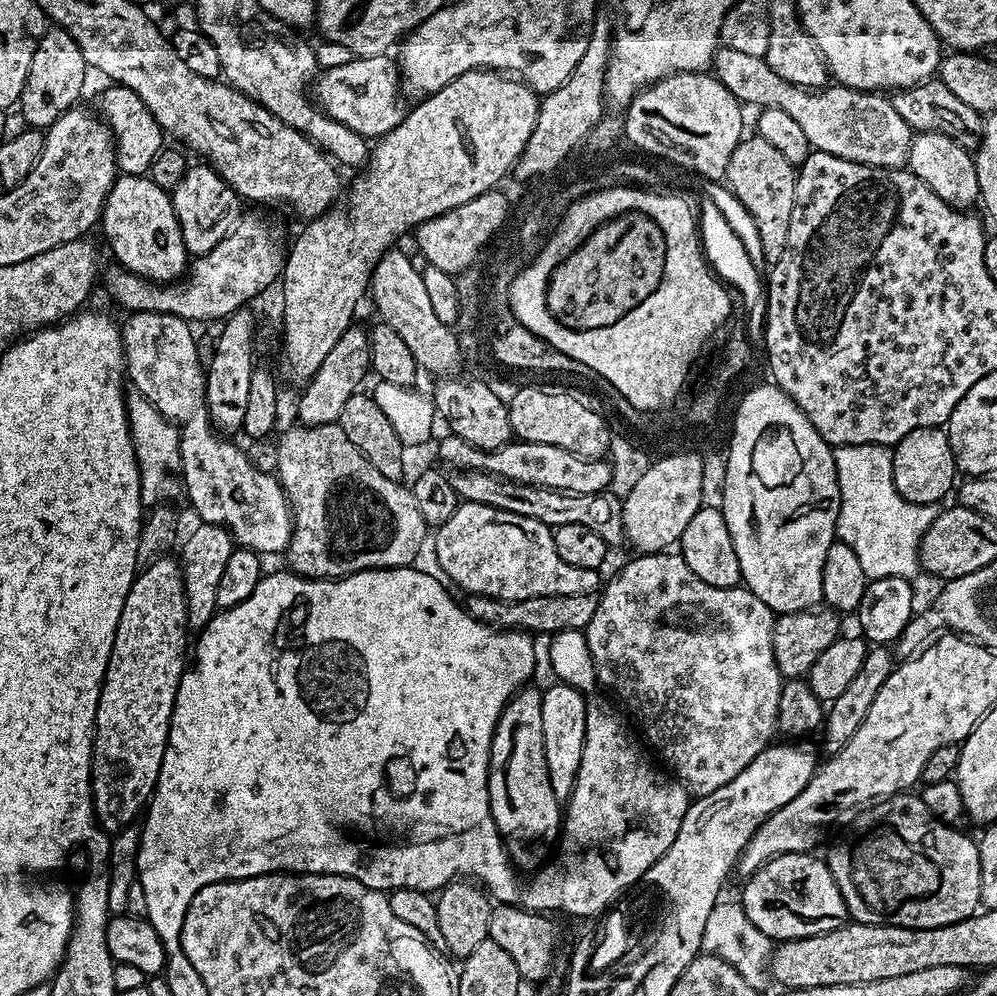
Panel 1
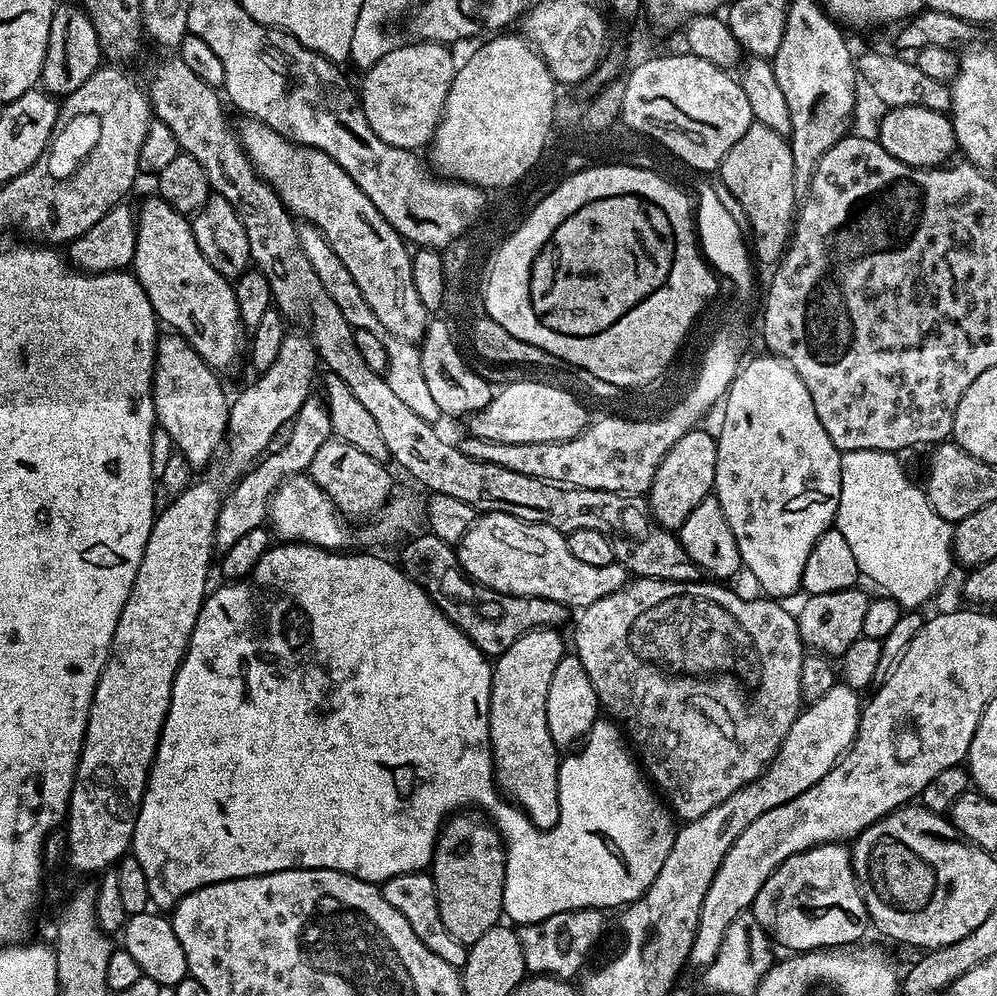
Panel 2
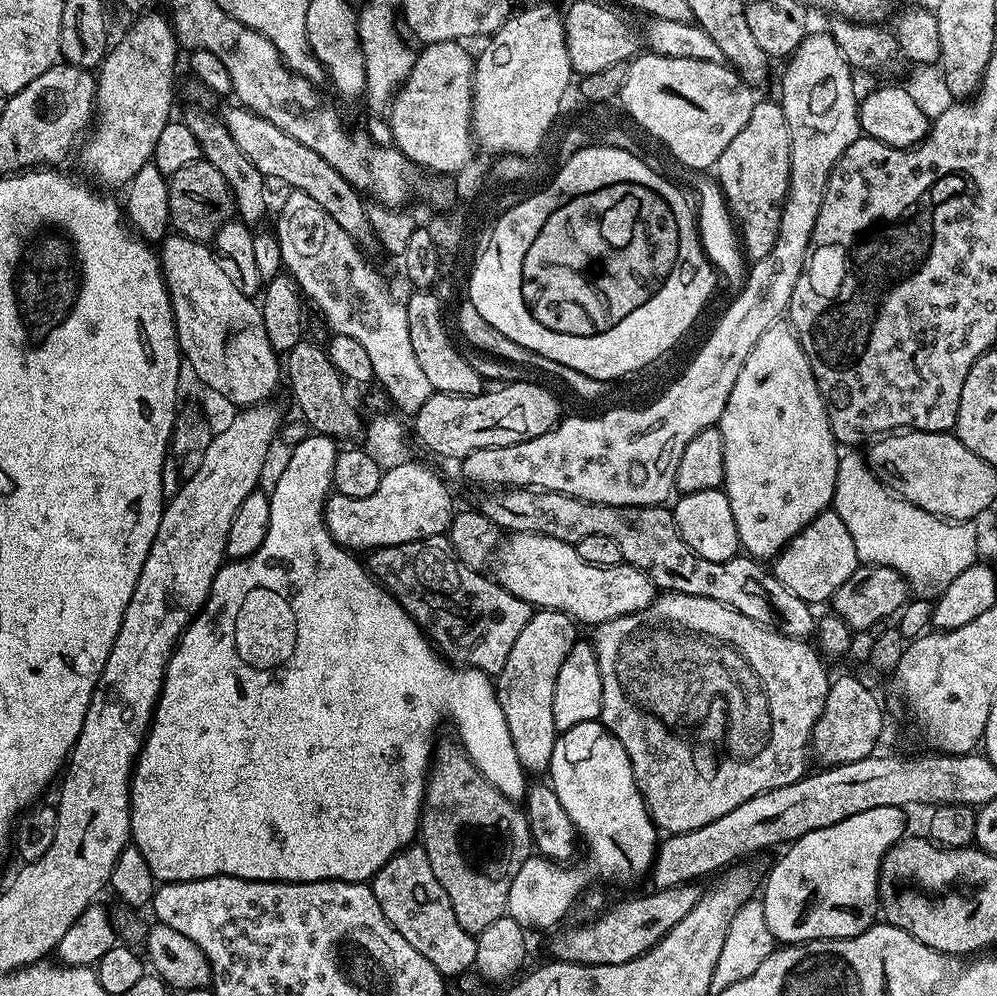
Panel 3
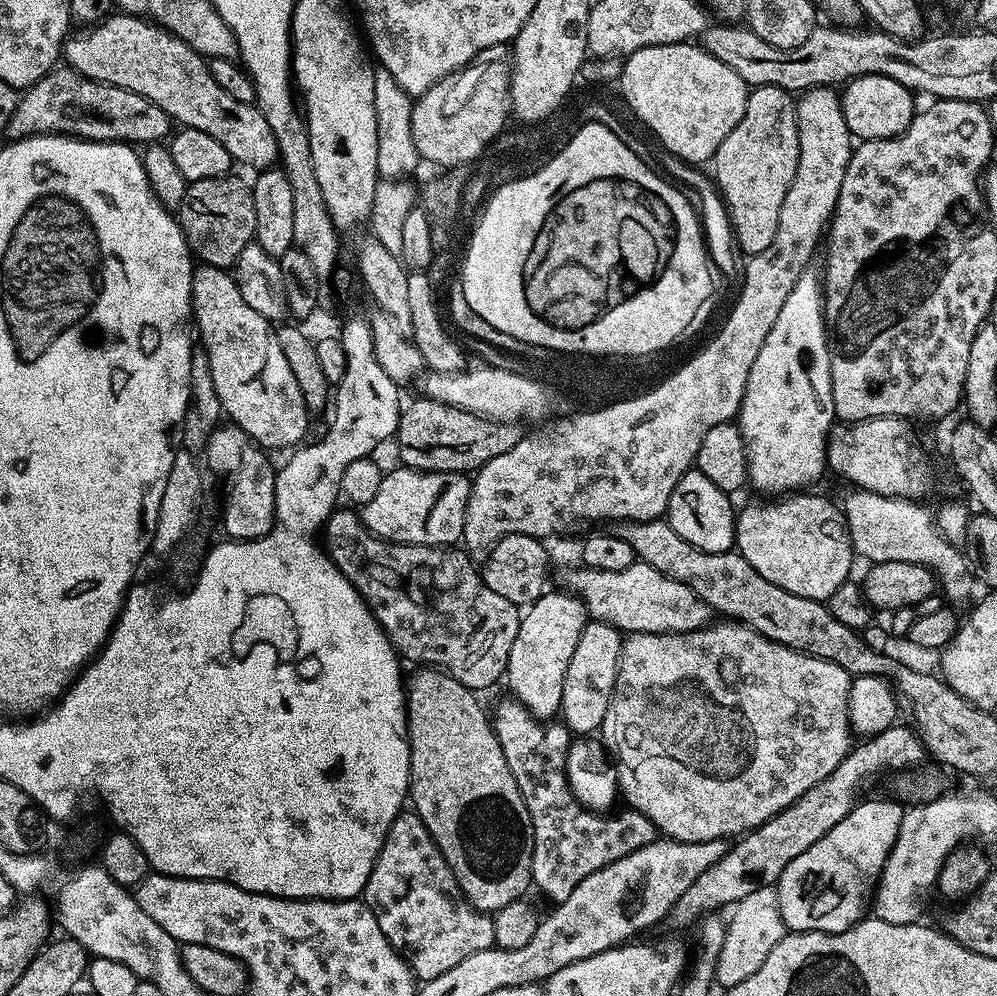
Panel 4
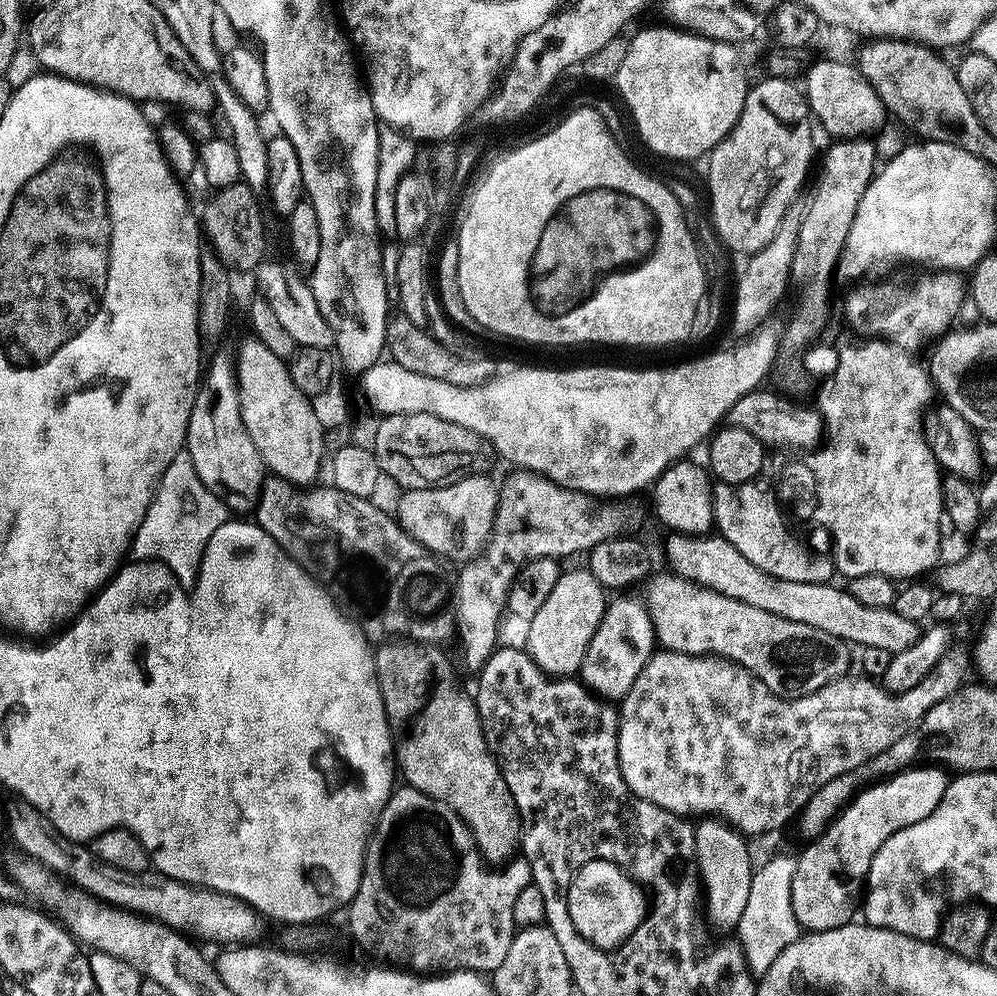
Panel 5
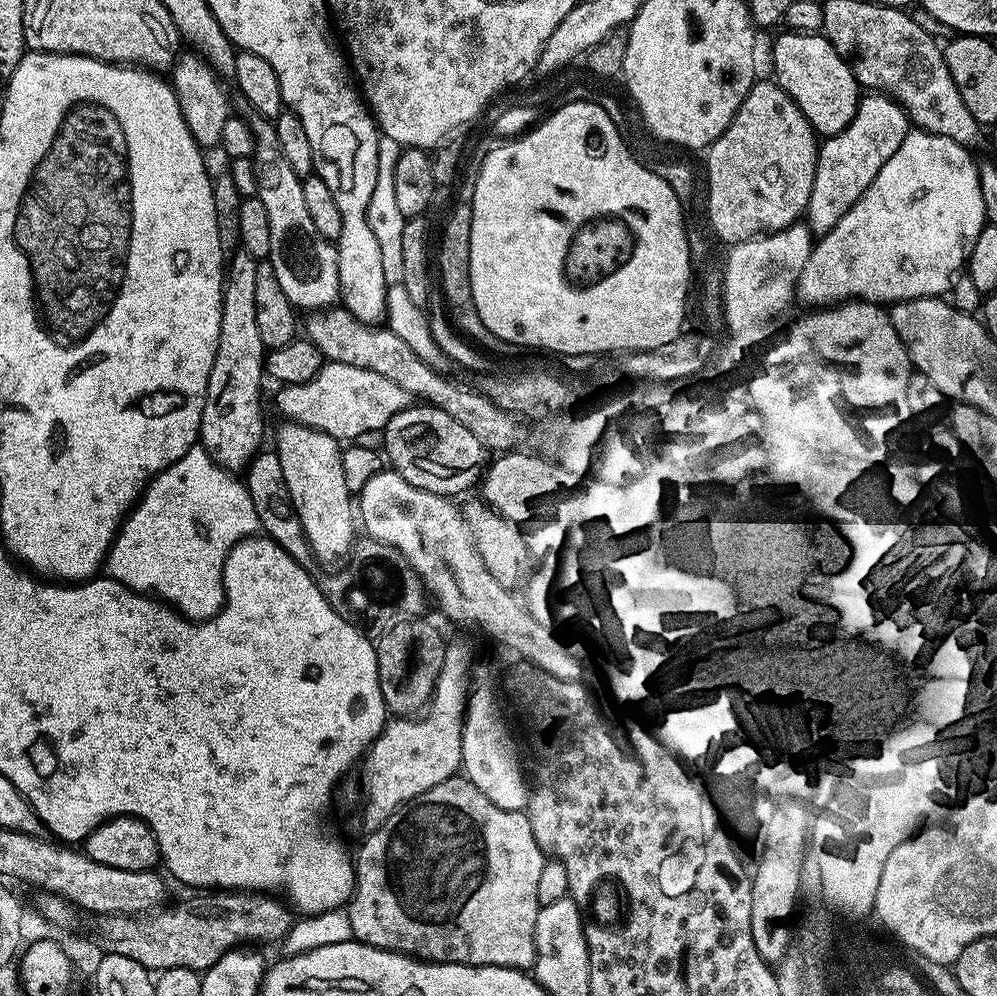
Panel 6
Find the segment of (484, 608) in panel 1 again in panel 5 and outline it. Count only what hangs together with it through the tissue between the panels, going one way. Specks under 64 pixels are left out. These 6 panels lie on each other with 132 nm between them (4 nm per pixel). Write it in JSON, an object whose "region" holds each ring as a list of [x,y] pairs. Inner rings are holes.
{"region":[[[269,475],[264,481],[263,488],[260,489],[260,499],[258,507],[255,509],[254,516],[258,521],[261,528],[268,531],[268,535],[276,539],[277,544],[297,562],[307,562],[306,567],[317,580],[323,582],[325,585],[331,586],[336,579],[340,579],[340,584],[344,587],[344,596],[352,603],[354,611],[360,615],[358,624],[361,629],[366,633],[367,639],[372,642],[380,642],[385,638],[407,638],[409,640],[419,640],[422,644],[430,644],[433,646],[443,645],[443,640],[453,639],[456,622],[451,611],[440,612],[436,616],[436,563],[437,557],[429,553],[428,549],[423,548],[417,540],[412,539],[395,519],[390,518],[379,508],[375,503],[377,502],[372,498],[358,498],[354,494],[346,494],[346,490],[338,490],[335,486],[327,486],[328,488],[320,488],[317,492],[314,490],[300,491],[293,485],[285,480],[281,480],[275,475]]]}

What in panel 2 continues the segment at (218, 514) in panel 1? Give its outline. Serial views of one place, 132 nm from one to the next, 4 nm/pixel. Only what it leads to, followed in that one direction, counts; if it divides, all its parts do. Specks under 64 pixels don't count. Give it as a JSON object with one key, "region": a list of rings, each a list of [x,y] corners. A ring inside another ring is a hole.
{"region":[[[169,333],[159,339],[156,349],[156,373],[152,379],[152,393],[156,407],[156,422],[169,435],[175,451],[186,458],[193,469],[200,470],[212,463],[221,451],[228,430],[228,409],[230,396],[224,393],[220,380],[214,369],[176,333]],[[308,474],[294,476],[281,482],[268,502],[268,520],[271,531],[275,535],[277,532],[280,535],[279,539],[284,542],[316,544],[320,548],[340,550],[348,540],[345,517],[336,509],[326,490],[314,483]]]}

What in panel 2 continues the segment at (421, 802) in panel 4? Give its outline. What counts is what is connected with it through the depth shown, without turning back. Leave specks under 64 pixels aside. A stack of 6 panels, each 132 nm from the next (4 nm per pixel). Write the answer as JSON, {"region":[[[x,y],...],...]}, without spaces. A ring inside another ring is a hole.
{"region":[[[464,810],[444,821],[440,833],[436,835],[430,875],[438,894],[438,914],[442,914],[442,926],[450,930],[455,940],[471,946],[482,938],[482,934],[486,934],[486,930],[501,923],[505,874],[506,845],[491,819],[475,811]]]}

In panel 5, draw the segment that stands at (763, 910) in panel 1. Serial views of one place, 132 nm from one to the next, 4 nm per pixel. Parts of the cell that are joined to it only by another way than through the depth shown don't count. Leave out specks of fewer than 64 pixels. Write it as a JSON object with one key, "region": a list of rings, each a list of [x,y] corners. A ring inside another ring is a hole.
{"region":[[[913,766],[898,772],[894,776],[872,782],[852,797],[850,803],[841,811],[840,815],[811,841],[812,844],[804,853],[799,853],[796,869],[794,870],[794,886],[792,887],[792,901],[794,914],[798,918],[801,929],[821,932],[837,928],[849,923],[853,919],[852,911],[857,911],[858,901],[865,887],[870,862],[874,862],[874,854],[898,830],[926,818],[942,802],[948,789],[949,773],[940,766]]]}

